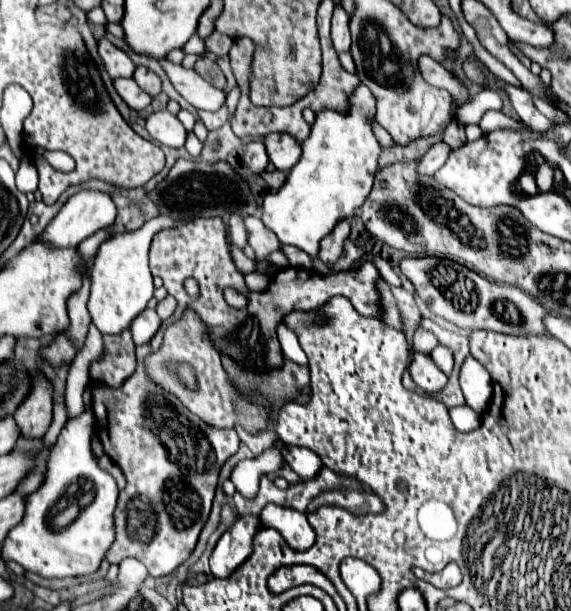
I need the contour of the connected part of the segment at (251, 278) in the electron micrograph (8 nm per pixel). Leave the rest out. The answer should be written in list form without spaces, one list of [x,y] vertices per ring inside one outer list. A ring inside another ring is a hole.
[[[253,272],[245,275],[245,283],[250,290],[256,290],[256,292],[260,292],[260,290],[266,290],[268,288],[268,277],[264,275]]]

